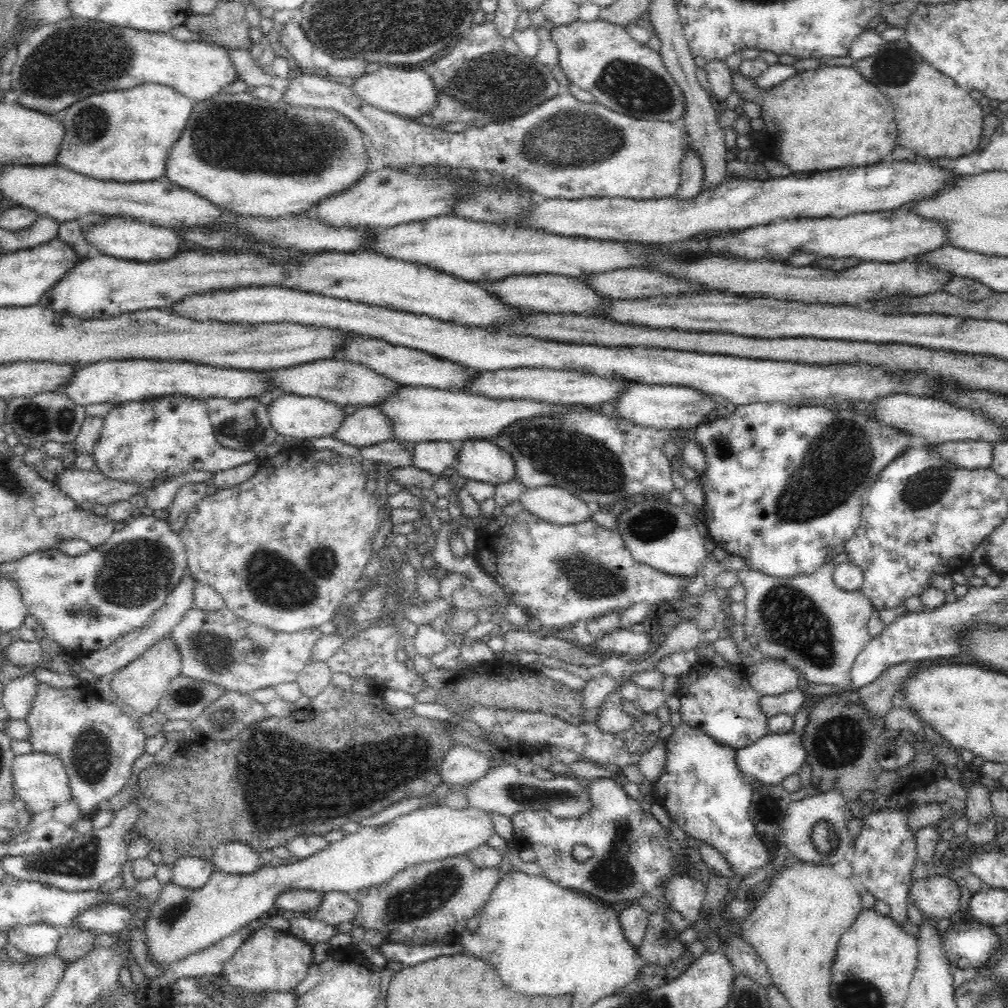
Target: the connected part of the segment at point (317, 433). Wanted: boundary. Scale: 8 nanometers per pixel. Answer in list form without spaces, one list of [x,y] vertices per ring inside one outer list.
[[[280,394],[267,405],[266,414],[272,429],[276,431],[276,434],[282,434],[289,442],[302,442],[311,438],[329,436],[330,432],[344,420],[344,410],[340,405],[323,401],[318,397]]]

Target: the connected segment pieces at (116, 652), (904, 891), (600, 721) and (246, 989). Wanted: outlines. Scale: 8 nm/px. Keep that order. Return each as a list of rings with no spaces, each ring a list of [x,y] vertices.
[[[187,571],[182,580],[174,586],[164,605],[146,621],[144,626],[130,631],[125,637],[114,642],[114,645],[108,646],[104,650],[89,652],[88,656],[80,660],[80,666],[83,669],[90,670],[95,677],[106,674],[116,673],[119,669],[125,668],[130,662],[136,661],[142,654],[145,654],[148,648],[151,648],[160,640],[170,634],[170,630],[182,620],[182,617],[193,607],[195,578]]]
[[[883,809],[862,816],[860,832],[854,838],[848,862],[852,866],[852,874],[860,878],[867,892],[876,900],[887,902],[891,908],[890,916],[897,922],[907,920],[908,890],[912,886],[913,866],[917,860],[917,844],[915,832],[909,827],[909,814],[912,810]]]
[[[621,687],[613,689],[610,695],[598,707],[599,712],[594,724],[605,734],[617,734],[628,730],[634,719],[624,710],[622,703],[624,699],[621,694]]]
[[[264,924],[251,932],[250,937],[238,946],[232,958],[224,963],[221,974],[243,994],[262,994],[262,992],[290,992],[304,980],[309,966],[313,963],[312,945],[293,936],[289,931],[280,931]]]

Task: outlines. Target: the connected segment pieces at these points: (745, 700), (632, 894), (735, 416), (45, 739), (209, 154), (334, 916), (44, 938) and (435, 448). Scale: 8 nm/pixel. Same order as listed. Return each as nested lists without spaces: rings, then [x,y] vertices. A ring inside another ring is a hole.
[[[713,663],[702,664],[702,675],[696,670],[688,670],[687,674],[670,681],[669,695],[673,694],[680,700],[680,715],[684,724],[698,728],[703,734],[714,738],[722,745],[734,749],[748,745],[766,734],[767,717],[759,710],[759,695],[751,688],[746,675],[732,672],[728,668],[717,668]]]
[[[595,778],[585,782],[587,794],[590,796],[590,810],[580,816],[560,818],[549,810],[526,808],[512,814],[510,821],[513,828],[512,842],[519,850],[530,848],[536,855],[535,862],[542,868],[544,877],[565,889],[578,891],[591,899],[606,904],[639,902],[646,894],[658,894],[663,882],[674,874],[671,864],[671,850],[668,837],[660,822],[652,812],[643,811],[638,800],[632,800],[622,790],[623,781],[616,778]],[[576,844],[592,850],[592,856],[586,862],[576,862],[572,858],[572,848]]]
[[[770,401],[737,405],[717,415],[713,420],[703,422],[695,427],[695,441],[706,458],[706,468],[700,474],[699,479],[705,492],[702,522],[708,526],[708,537],[728,554],[743,556],[747,560],[747,566],[754,570],[770,576],[792,578],[815,573],[826,562],[824,561],[826,556],[835,546],[843,545],[854,536],[855,530],[861,524],[861,497],[865,494],[865,490],[876,482],[880,471],[906,450],[909,446],[910,434],[884,426],[874,419],[868,419],[864,413],[848,410],[848,408],[832,411],[820,404],[797,405],[796,403]]]
[[[40,683],[30,713],[25,720],[30,729],[28,742],[32,745],[32,751],[54,755],[63,762],[68,775],[71,799],[78,805],[80,818],[88,818],[88,814],[102,807],[102,800],[108,802],[111,797],[128,786],[132,766],[136,759],[144,754],[147,737],[139,722],[132,722],[131,716],[124,714],[117,702],[106,702],[101,697],[94,698],[76,687],[51,688]]]
[[[216,93],[206,98],[206,100],[196,102],[190,118],[186,122],[180,138],[170,146],[166,154],[166,167],[164,180],[168,180],[175,186],[180,186],[183,190],[190,190],[193,194],[204,198],[215,208],[236,214],[241,218],[280,218],[287,215],[298,215],[306,213],[312,206],[316,205],[324,198],[329,198],[334,194],[339,194],[348,188],[351,188],[363,175],[370,170],[368,154],[364,149],[364,139],[362,131],[358,129],[352,121],[342,116],[336,111],[312,107],[292,107],[284,104],[282,100],[274,97],[273,99],[261,100],[252,97],[249,93]]]
[[[322,892],[322,900],[312,915],[326,924],[337,926],[342,922],[353,921],[360,903],[353,894],[344,892]]]
[[[48,923],[33,925],[18,925],[16,930],[7,934],[8,943],[15,946],[20,952],[35,957],[53,956],[59,944],[57,927]]]
[[[419,442],[411,448],[411,464],[414,467],[440,475],[450,465],[457,461],[458,448],[456,444],[442,442]]]

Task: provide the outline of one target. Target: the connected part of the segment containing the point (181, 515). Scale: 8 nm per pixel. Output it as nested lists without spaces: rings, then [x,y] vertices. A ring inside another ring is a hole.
[[[199,482],[185,484],[178,489],[167,518],[172,530],[182,530],[189,512],[206,496],[206,486],[207,483]]]

